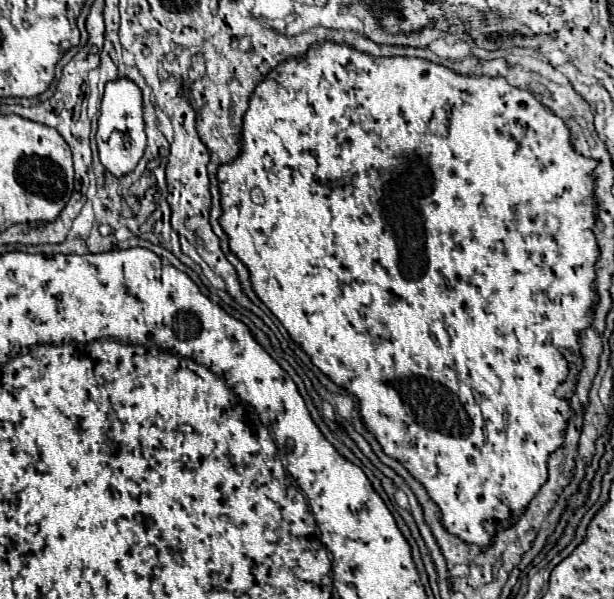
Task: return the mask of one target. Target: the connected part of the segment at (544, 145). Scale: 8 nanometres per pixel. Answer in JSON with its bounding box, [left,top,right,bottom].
[218,42,598,546]

